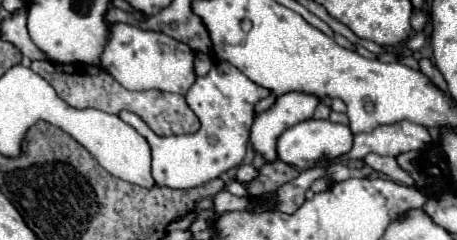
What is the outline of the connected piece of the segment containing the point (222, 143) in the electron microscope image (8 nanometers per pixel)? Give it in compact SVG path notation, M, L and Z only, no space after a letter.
M215 62L211 72L203 78L197 78L185 94L187 104L201 120L199 132L191 136L161 138L153 134L147 128L147 124L133 112L123 110L119 112L119 118L127 122L131 128L135 128L149 142L153 154L153 178L185 178L185 188L195 188L221 176L225 170L241 164L247 150L255 102L265 98L267 94L267 88L251 82L229 62Z

